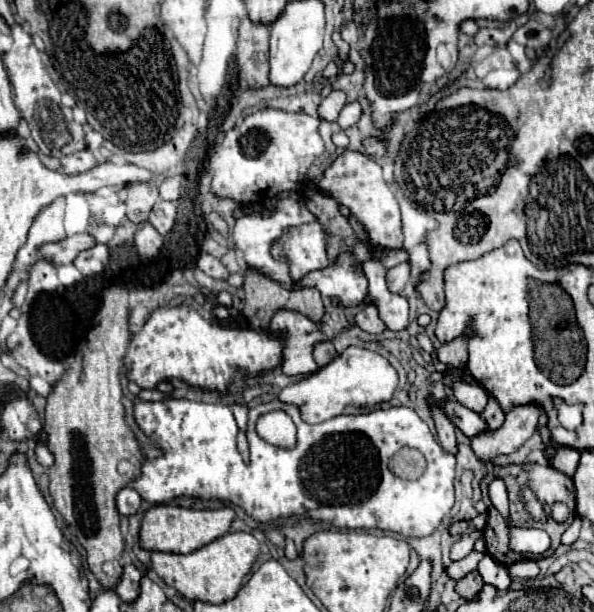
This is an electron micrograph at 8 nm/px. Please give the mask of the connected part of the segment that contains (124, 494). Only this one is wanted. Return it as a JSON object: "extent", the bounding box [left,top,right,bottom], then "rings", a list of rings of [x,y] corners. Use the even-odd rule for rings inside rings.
{"extent":[116,485,142,515],"rings":[[[126,485],[124,489],[120,489],[118,495],[116,495],[116,505],[118,505],[118,511],[120,511],[122,515],[132,515],[132,513],[136,513],[138,507],[140,507],[140,501],[142,501],[142,499],[140,499],[138,491],[132,489],[130,485]]]}

